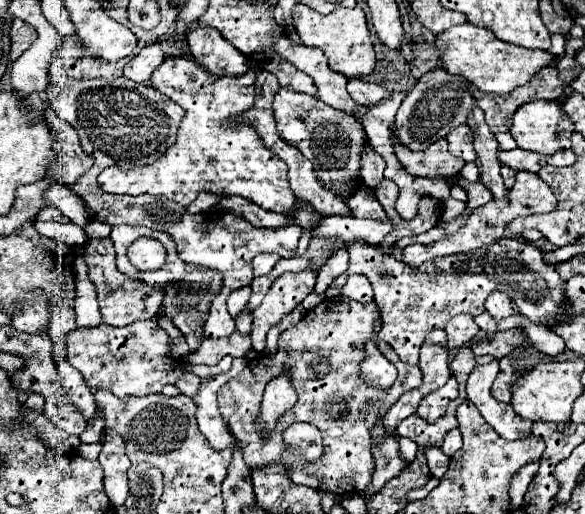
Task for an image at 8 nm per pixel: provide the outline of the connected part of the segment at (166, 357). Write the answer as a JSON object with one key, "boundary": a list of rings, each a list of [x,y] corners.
{"boundary":[[[138,320],[124,328],[100,324],[96,328],[76,328],[66,338],[68,362],[84,376],[90,388],[106,388],[116,396],[146,396],[158,394],[162,386],[176,384],[184,372],[208,378],[226,372],[232,366],[232,356],[224,356],[216,366],[196,366],[170,356],[170,338],[156,320]]]}

